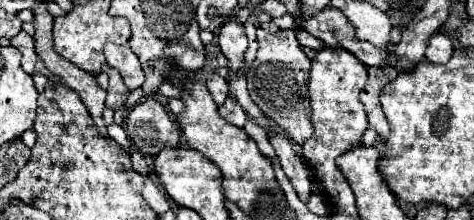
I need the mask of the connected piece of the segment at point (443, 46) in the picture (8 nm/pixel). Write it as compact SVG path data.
M434 33L428 39L428 49L426 49L426 59L432 63L448 63L448 59L452 57L454 45L450 41L450 37L442 35L442 33Z

